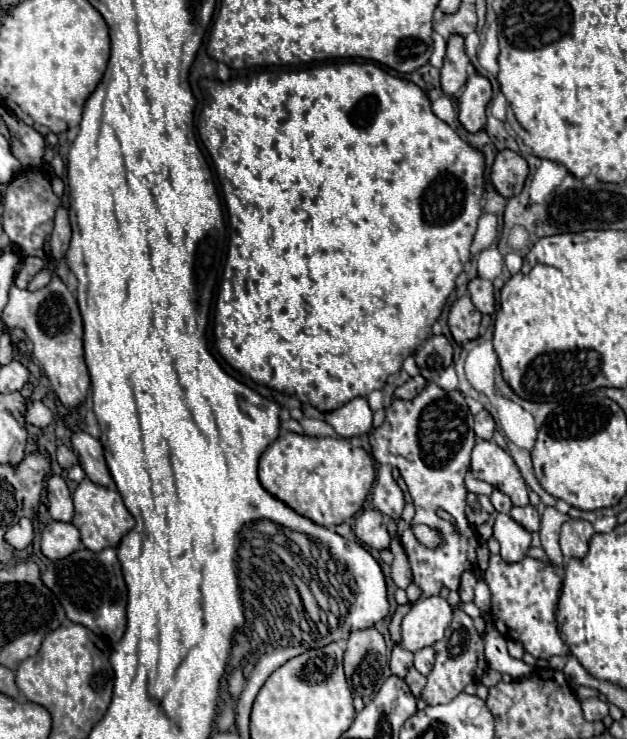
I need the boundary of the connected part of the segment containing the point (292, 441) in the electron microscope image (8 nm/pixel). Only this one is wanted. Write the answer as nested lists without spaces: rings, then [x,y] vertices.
[[[294,432],[276,438],[260,458],[262,486],[312,522],[332,528],[350,520],[362,504],[376,478],[374,462],[366,450],[356,450],[344,438],[312,438]]]

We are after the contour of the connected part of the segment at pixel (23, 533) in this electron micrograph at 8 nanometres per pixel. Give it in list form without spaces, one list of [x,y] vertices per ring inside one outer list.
[[[22,518],[18,524],[12,524],[6,532],[6,542],[16,550],[24,550],[26,546],[32,544],[32,540],[34,540],[34,526],[32,520],[28,518]]]

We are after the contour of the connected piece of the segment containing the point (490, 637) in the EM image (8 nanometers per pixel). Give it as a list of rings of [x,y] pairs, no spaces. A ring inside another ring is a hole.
[[[492,624],[486,626],[484,646],[486,646],[486,660],[488,660],[488,667],[490,669],[498,670],[500,674],[512,676],[512,680],[526,678],[532,672],[532,666],[528,666],[526,662],[516,660],[516,658],[512,658],[508,654],[506,638]]]

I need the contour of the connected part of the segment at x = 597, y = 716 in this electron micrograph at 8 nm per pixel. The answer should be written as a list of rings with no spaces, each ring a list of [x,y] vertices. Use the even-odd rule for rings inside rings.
[[[584,698],[582,712],[586,720],[604,720],[608,716],[608,706],[598,698]]]

